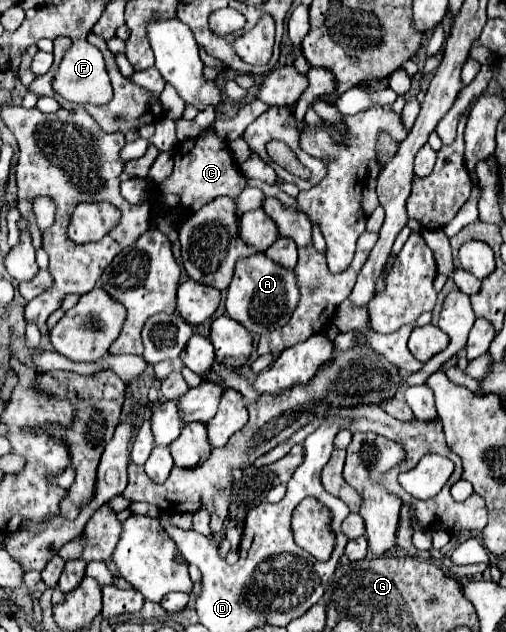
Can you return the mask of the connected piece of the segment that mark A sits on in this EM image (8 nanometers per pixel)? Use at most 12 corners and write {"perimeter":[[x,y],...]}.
{"perimeter":[[264,253],[236,263],[226,313],[252,335],[298,305],[292,269]]}

